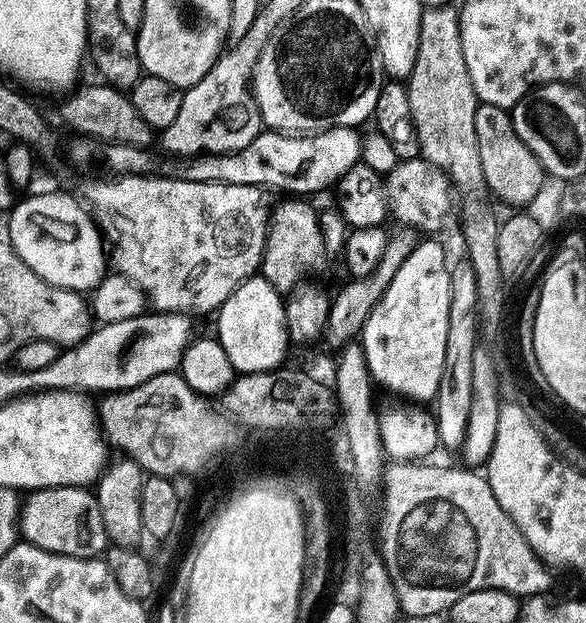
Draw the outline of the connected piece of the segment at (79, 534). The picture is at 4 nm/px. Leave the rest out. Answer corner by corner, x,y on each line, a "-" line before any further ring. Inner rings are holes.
84,486
74,488
37,488
31,493
32,498
25,501
24,509
19,522
19,529
27,543
53,552
59,556
77,556
83,560
100,558
107,553
110,547
106,522
102,520
100,503
96,500
95,491

